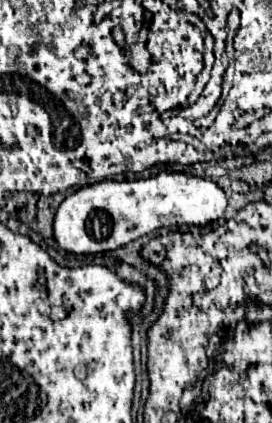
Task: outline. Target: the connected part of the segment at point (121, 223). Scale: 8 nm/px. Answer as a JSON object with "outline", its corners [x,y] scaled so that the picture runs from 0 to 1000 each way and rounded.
{"outline":[[[588,407],[537,426],[375,426],[243,463],[199,511],[199,563],[265,600],[360,600],[463,582],[471,572],[603,534],[765,534],[824,511],[831,463],[787,430],[684,416],[676,407]]]}

